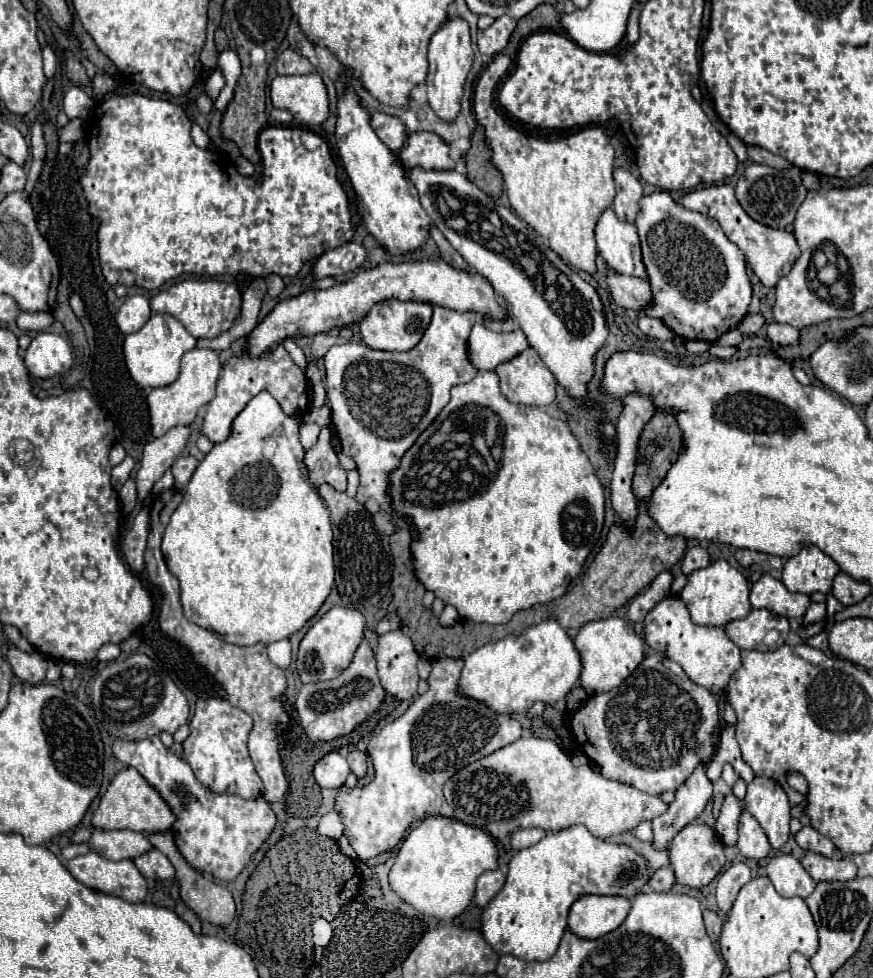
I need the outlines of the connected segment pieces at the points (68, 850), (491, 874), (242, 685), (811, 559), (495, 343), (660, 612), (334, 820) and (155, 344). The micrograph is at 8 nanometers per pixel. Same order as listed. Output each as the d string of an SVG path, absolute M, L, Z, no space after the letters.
M81 843L81 845L67 845L65 849L61 849L61 857L65 861L69 861L69 859L73 859L77 855L85 855L87 851L89 851L89 847L85 843Z
M487 871L477 879L477 893L475 893L475 905L485 909L489 901L503 889L505 875L501 871Z
M171 489L171 491L163 491L153 501L153 507L151 507L151 531L149 531L147 551L145 551L145 565L147 565L149 581L153 585L157 585L161 589L161 593L163 593L163 601L161 601L161 609L159 609L159 625L169 637L173 637L179 643L183 643L185 647L189 647L191 653L197 657L197 661L213 673L213 677L223 685L221 695L233 707L239 707L239 709L243 709L245 713L249 713L253 717L255 727L253 727L253 733L249 735L249 755L253 759L253 765L255 765L259 777L263 779L265 799L269 803L275 803L275 801L279 801L283 797L283 793L287 789L279 749L283 747L281 733L283 733L285 725L289 723L289 717L283 711L283 703L277 703L277 699L285 691L285 671L275 667L269 661L267 649L265 649L263 643L257 643L257 645L251 645L251 647L231 645L231 643L219 639L209 629L203 629L203 627L191 623L183 615L183 607L181 607L181 599L179 599L179 581L175 579L173 573L169 573L169 569L165 565L165 559L161 555L161 537L165 533L165 527L167 527L169 519L171 519L171 513L179 505L181 505L181 493L177 489Z
M805 545L783 565L783 585L793 593L811 595L815 591L829 593L831 581L837 575L837 563L815 545Z
M475 323L469 335L469 359L477 369L495 369L529 349L521 329L513 333L493 333L483 323Z
M665 597L645 617L645 641L651 649L665 653L671 661L677 661L693 683L709 689L711 693L723 691L731 675L741 667L739 647L727 639L723 627L695 625L679 597Z
M335 811L327 813L327 815L319 821L317 833L319 833L319 835L325 835L325 837L329 837L329 839L339 839L339 837L341 837L343 825L341 825L341 819L337 817Z
M161 313L161 315L151 315L151 319L135 333L125 337L123 353L125 353L125 363L127 369L133 377L133 381L139 387L165 387L171 385L177 375L179 375L179 361L183 353L193 349L197 345L197 339L179 323L173 315Z

